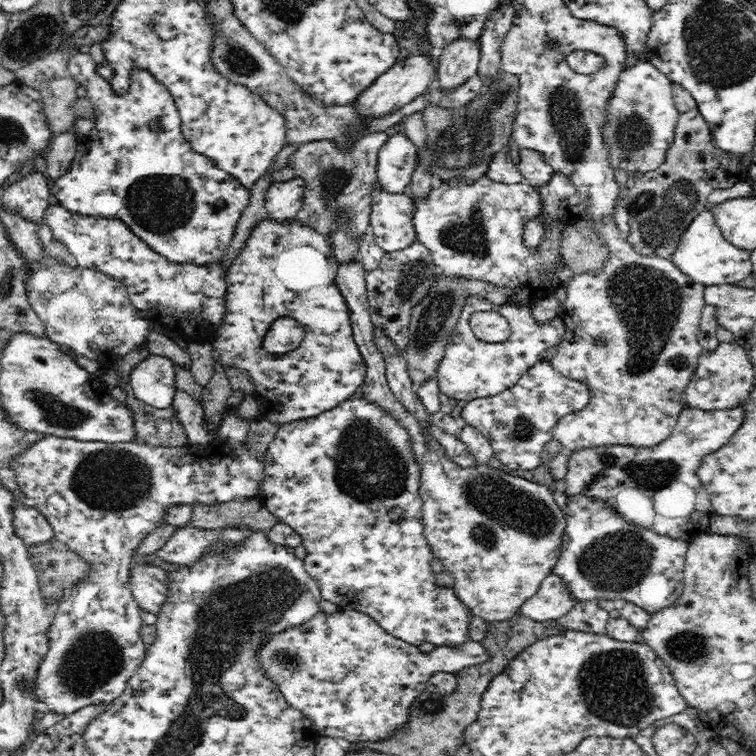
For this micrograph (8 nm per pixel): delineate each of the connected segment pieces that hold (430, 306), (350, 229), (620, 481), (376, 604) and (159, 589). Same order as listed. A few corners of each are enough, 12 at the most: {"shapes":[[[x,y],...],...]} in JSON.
{"shapes":[[[438,269],[412,309],[403,357],[417,386],[437,376],[470,297],[506,289]],[[389,132],[298,145],[290,218],[330,240],[368,230]],[[684,407],[654,446],[566,451],[566,495],[688,544],[716,514],[664,518],[653,506],[743,422],[742,408]],[[370,396],[277,426],[264,507],[323,598],[467,641],[421,463]],[[135,556],[128,581],[136,602],[158,614],[167,571]]]}

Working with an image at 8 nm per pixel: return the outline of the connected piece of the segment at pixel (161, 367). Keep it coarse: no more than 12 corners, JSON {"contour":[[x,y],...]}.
{"contour":[[149,354],[132,370],[131,394],[154,408],[173,406],[172,359]]}

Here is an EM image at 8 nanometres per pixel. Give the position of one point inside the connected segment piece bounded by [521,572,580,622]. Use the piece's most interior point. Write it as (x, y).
(555, 599)

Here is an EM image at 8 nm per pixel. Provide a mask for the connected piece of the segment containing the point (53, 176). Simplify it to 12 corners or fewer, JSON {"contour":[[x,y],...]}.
{"contour":[[72,133],[48,144],[46,175],[51,181],[71,170],[77,152]]}

